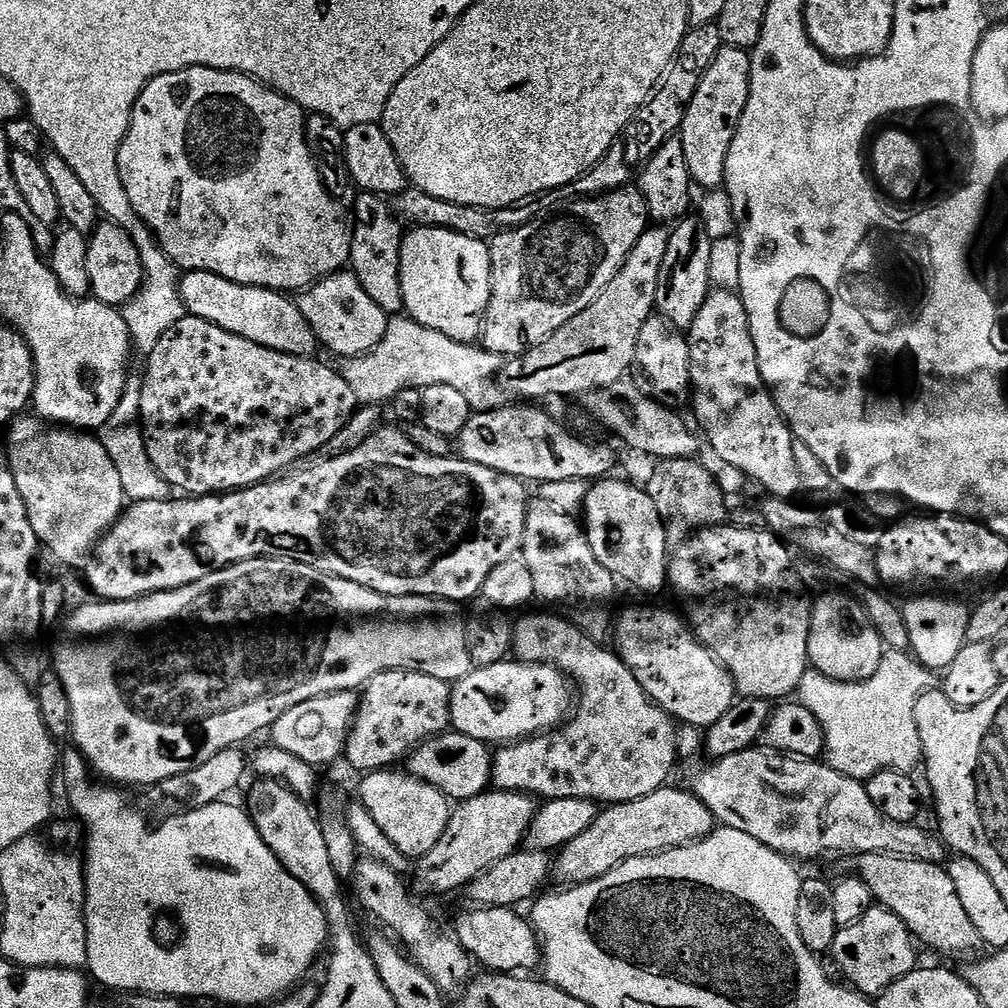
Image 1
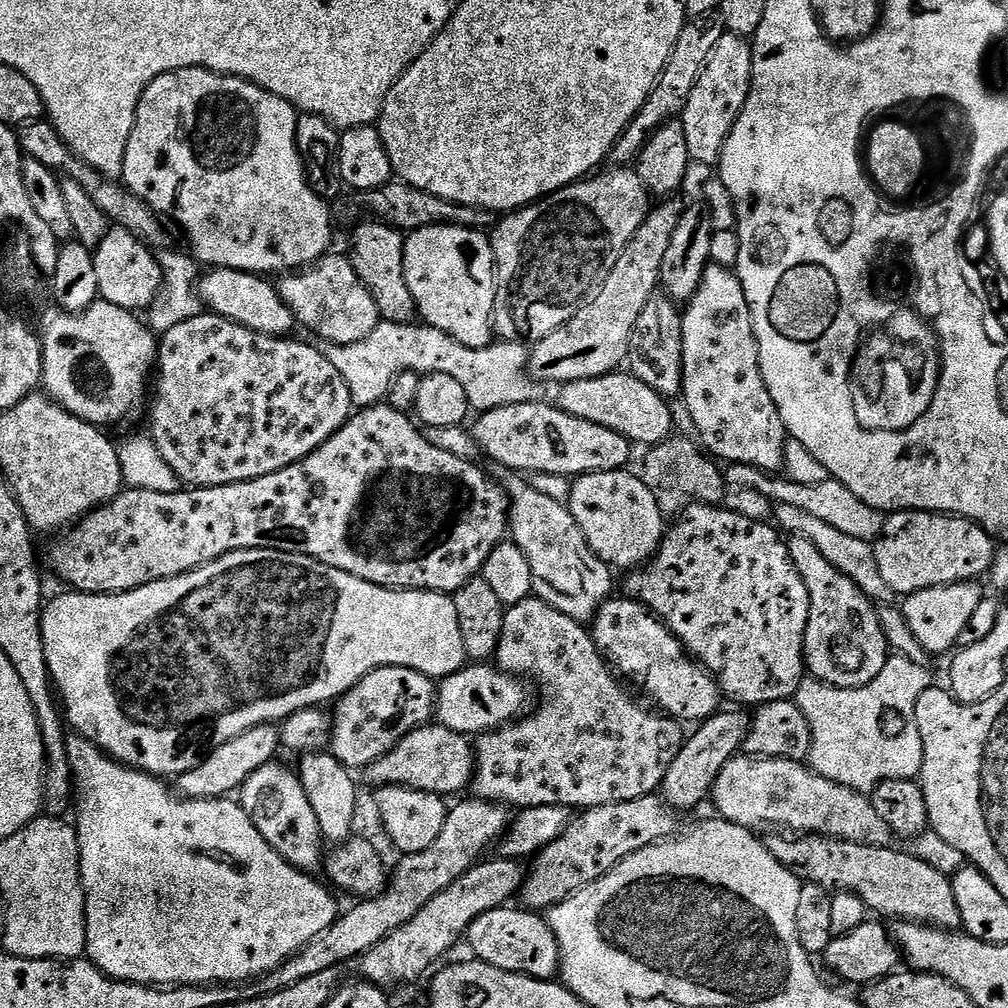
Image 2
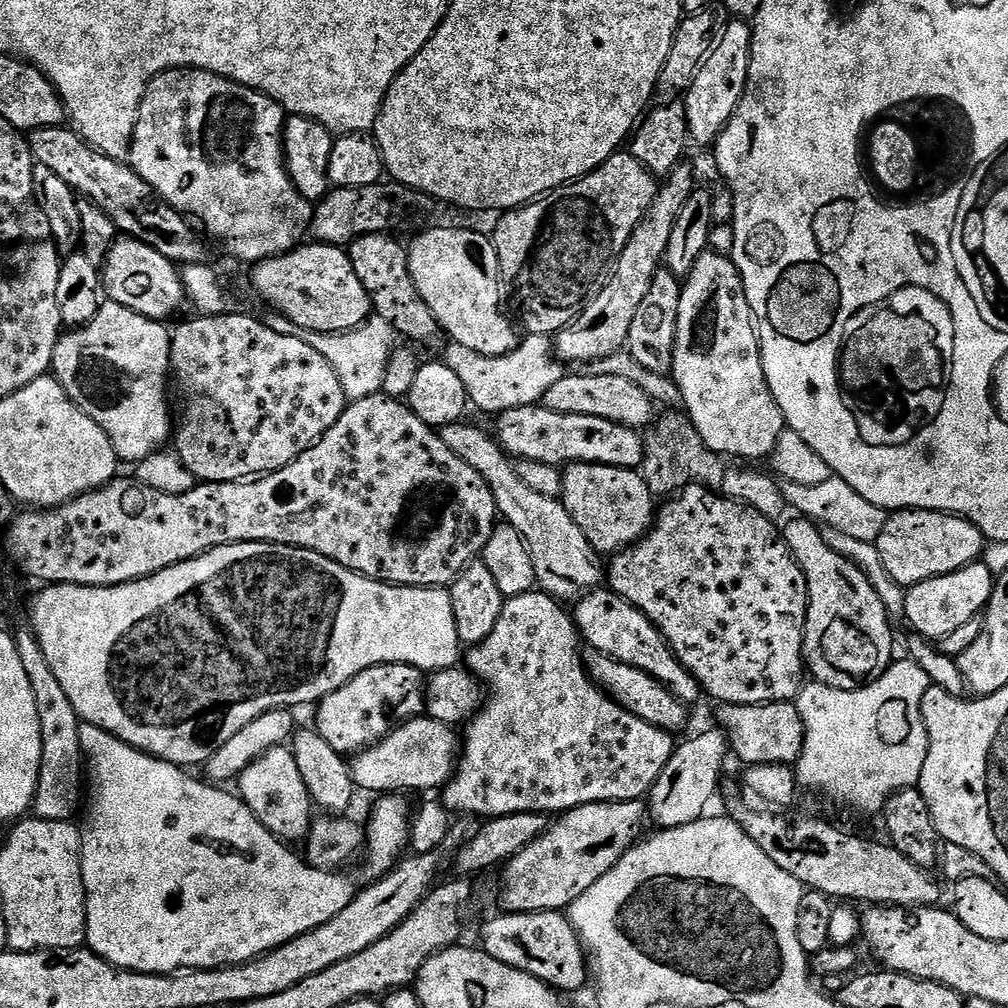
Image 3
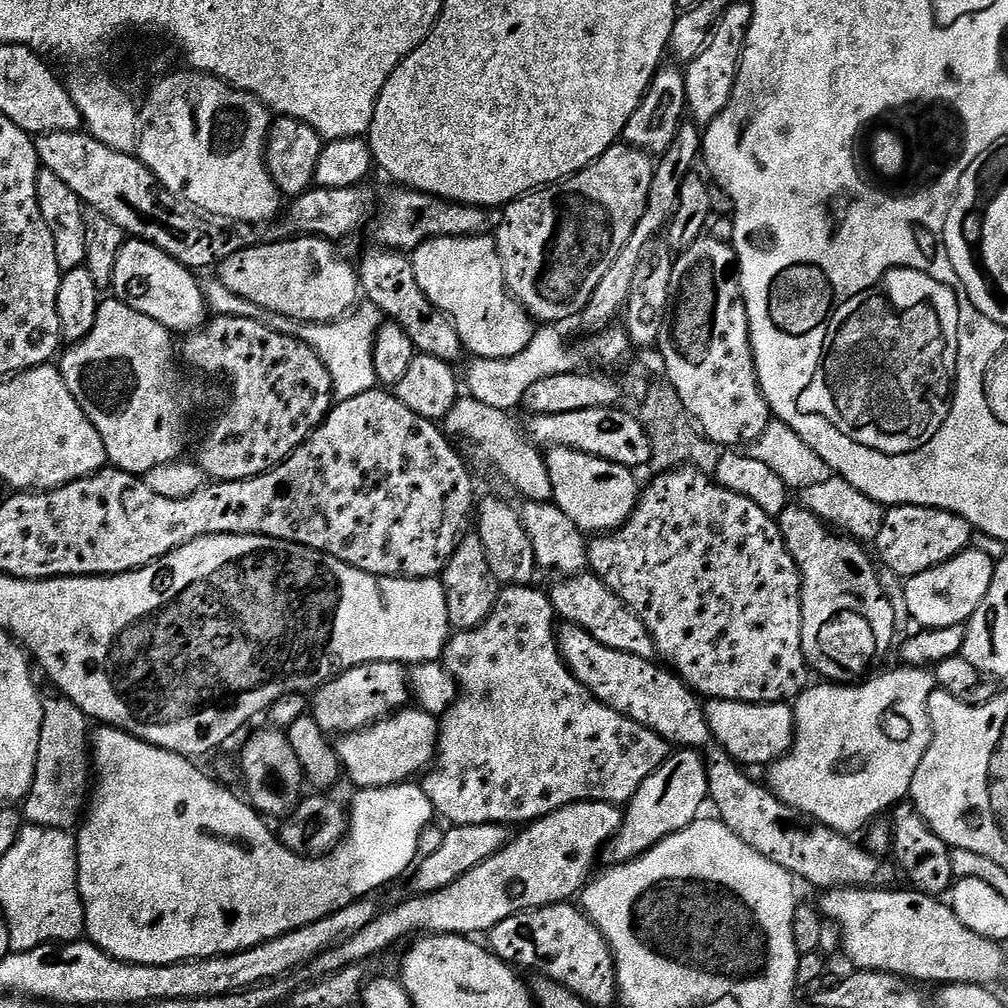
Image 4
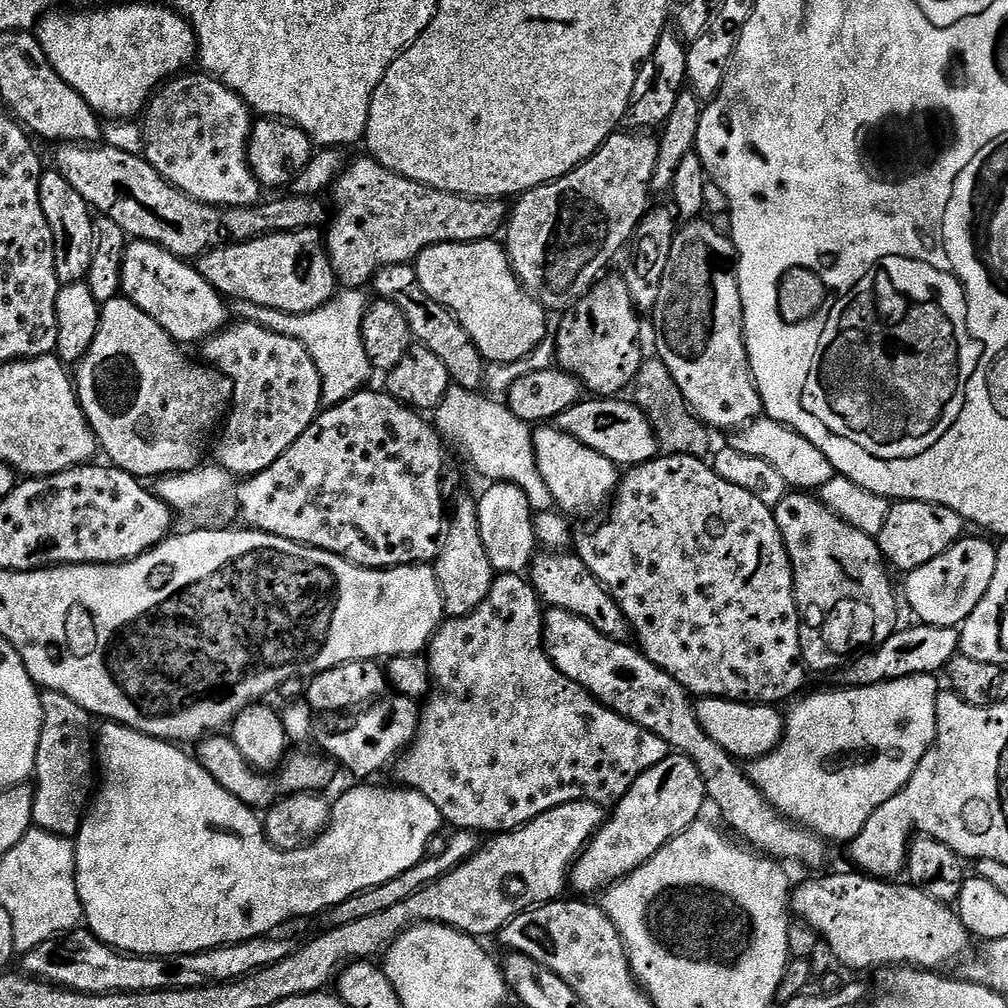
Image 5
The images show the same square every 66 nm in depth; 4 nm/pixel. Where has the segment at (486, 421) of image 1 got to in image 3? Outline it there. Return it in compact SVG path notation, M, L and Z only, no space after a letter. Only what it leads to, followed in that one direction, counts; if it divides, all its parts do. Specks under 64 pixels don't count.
M531 404L506 410L495 417L494 435L500 447L517 461L529 460L539 464L605 464L615 468L639 469L644 462L644 436L637 429L610 422L610 418L594 418L590 414L558 414L554 410Z

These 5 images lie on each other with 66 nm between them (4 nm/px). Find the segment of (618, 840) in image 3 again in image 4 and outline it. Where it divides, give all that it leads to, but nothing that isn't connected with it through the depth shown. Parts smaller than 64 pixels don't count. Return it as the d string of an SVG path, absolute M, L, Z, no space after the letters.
M597 800L567 804L541 816L517 831L520 833L517 836L515 833L494 858L486 858L486 862L474 866L474 870L462 874L458 882L450 882L446 890L425 896L413 895L412 900L404 900L386 912L381 911L369 924L362 926L362 930L344 937L333 948L327 948L321 956L304 965L298 976L304 982L315 982L352 964L364 964L371 956L406 939L411 932L472 938L477 935L475 932L491 933L498 922L519 912L532 912L536 908L571 901L575 892L576 895L583 893L593 875L592 867L596 860L598 864L604 848L615 838L623 821L623 811L617 805Z

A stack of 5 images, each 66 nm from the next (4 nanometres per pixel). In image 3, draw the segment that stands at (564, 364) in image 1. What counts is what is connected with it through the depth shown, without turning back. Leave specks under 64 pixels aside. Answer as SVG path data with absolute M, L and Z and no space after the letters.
M688 162L674 166L674 170L659 181L642 222L638 222L634 234L630 234L630 242L626 242L606 283L589 299L575 320L571 320L561 332L555 333L554 355L557 360L568 366L591 365L595 361L605 360L627 345L630 322L634 322L634 313L646 296L652 276L667 257L674 222L678 222L678 214L682 214L682 206L686 206L686 198L693 191L692 168Z

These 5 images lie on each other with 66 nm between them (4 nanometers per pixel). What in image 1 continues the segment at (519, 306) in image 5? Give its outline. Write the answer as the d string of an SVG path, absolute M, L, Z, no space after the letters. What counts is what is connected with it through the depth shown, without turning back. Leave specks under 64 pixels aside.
M413 227L402 242L400 289L404 294L404 312L412 319L430 330L438 330L438 334L446 334L446 338L454 338L454 342L476 344L492 300L492 249L485 241L449 228Z

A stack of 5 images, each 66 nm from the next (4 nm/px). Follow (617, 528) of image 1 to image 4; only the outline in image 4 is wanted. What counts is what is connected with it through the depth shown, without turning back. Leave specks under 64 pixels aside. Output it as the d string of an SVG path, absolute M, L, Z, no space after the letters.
M549 448L544 461L546 470L550 470L552 500L581 532L611 534L635 512L642 488L636 485L637 473L633 469L573 448Z

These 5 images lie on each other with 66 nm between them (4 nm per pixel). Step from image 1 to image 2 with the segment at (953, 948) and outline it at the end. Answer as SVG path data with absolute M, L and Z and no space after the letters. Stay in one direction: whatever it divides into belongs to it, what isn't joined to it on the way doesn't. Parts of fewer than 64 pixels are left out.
M801 835L796 840L787 840L784 836L767 837L768 849L783 868L791 868L801 881L817 884L837 892L853 892L866 902L873 913L881 912L884 916L900 916L901 921L917 924L930 924L945 930L956 930L961 927L958 902L954 902L954 890L949 876L934 870L925 860L919 860L911 851L899 852L896 846L879 844L859 844L849 840L835 840L833 836Z

